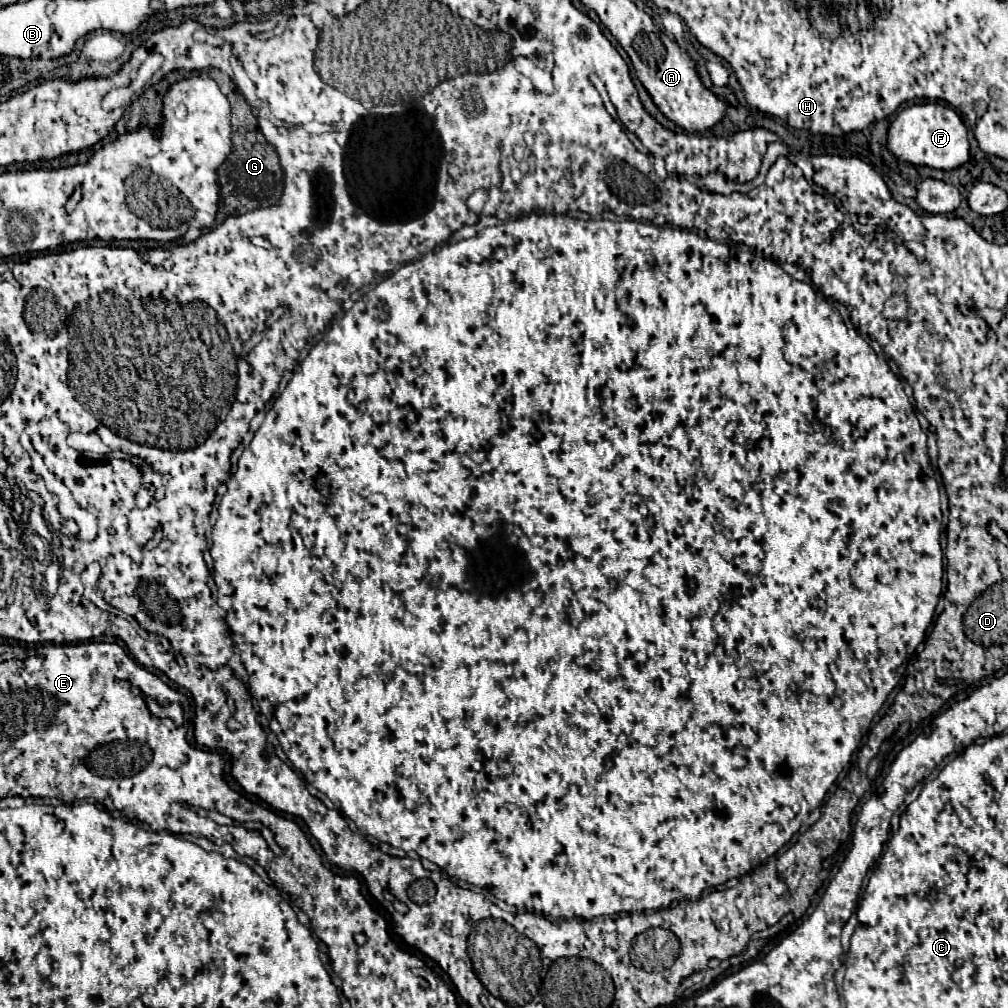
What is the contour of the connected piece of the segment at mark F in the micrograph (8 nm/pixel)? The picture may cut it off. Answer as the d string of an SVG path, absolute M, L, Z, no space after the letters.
M938 103L910 105L902 109L888 127L888 149L900 161L906 161L912 165L926 165L932 169L944 169L944 171L964 165L970 157L968 131L962 119L956 115L954 109Z

